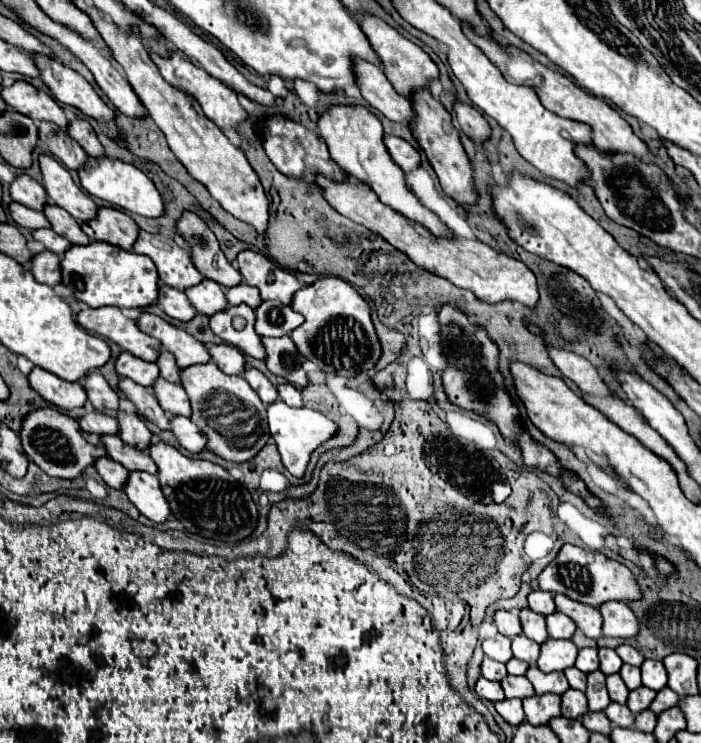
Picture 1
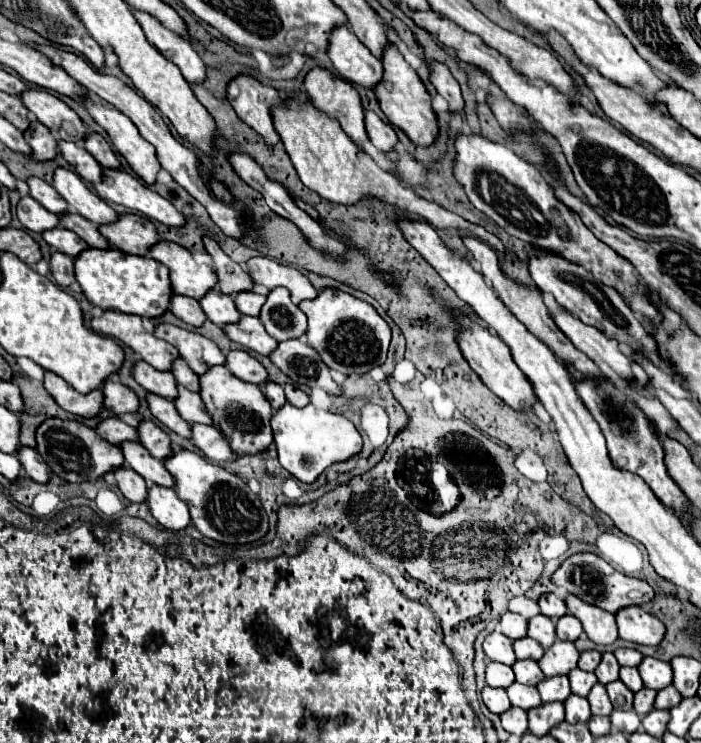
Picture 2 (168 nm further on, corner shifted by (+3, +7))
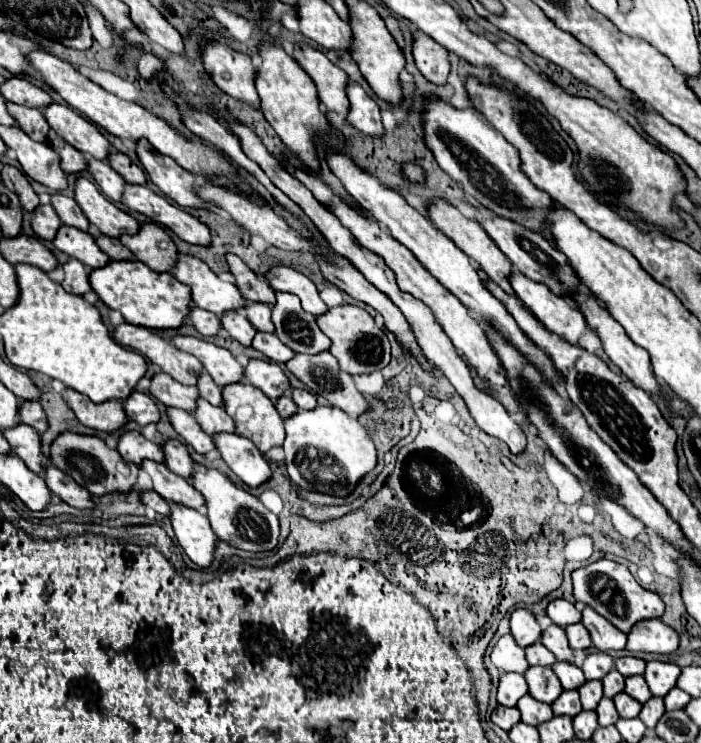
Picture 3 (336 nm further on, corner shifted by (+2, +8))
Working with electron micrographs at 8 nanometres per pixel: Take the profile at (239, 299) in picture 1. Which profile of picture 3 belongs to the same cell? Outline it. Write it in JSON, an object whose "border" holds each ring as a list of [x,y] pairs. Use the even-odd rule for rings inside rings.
{"border":[[[248,302],[246,304],[246,316],[252,322],[252,326],[256,330],[262,332],[274,332],[274,324],[270,320],[270,308],[268,304],[256,304],[256,302]]]}

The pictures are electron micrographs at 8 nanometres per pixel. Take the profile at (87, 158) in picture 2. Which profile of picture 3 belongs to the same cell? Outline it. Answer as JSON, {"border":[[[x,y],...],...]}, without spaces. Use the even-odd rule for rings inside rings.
{"border":[[[88,158],[88,172],[90,172],[90,176],[94,178],[94,182],[98,184],[98,188],[100,188],[110,200],[120,202],[122,190],[124,190],[124,184],[126,184],[126,182],[124,182],[124,178],[122,178],[118,172],[114,172],[114,170],[110,168],[108,162]]]}

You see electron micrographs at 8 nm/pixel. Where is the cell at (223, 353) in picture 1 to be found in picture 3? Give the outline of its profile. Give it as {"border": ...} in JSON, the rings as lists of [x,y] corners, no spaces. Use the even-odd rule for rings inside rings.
{"border":[[[250,358],[248,364],[244,366],[244,382],[260,388],[270,400],[280,398],[284,386],[288,384],[282,368],[276,362],[266,362],[256,358]]]}

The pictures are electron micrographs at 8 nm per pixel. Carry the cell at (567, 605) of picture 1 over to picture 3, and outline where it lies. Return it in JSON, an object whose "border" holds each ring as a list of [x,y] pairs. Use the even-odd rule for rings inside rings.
{"border":[[[584,606],[584,610],[582,610],[582,624],[590,632],[592,644],[598,650],[602,650],[602,652],[622,650],[626,646],[626,634],[620,632],[618,628],[612,628],[612,624],[608,624],[608,620],[604,620],[604,616],[600,616],[598,612],[594,612],[588,606]]]}

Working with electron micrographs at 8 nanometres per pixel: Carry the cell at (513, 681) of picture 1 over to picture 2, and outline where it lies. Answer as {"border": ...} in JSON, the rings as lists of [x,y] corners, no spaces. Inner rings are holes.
{"border":[[[515,681],[515,685],[511,685],[511,689],[507,689],[507,695],[511,699],[511,705],[521,707],[523,711],[541,707],[541,703],[543,703],[537,689],[531,689],[529,685],[519,685],[517,681]]]}

